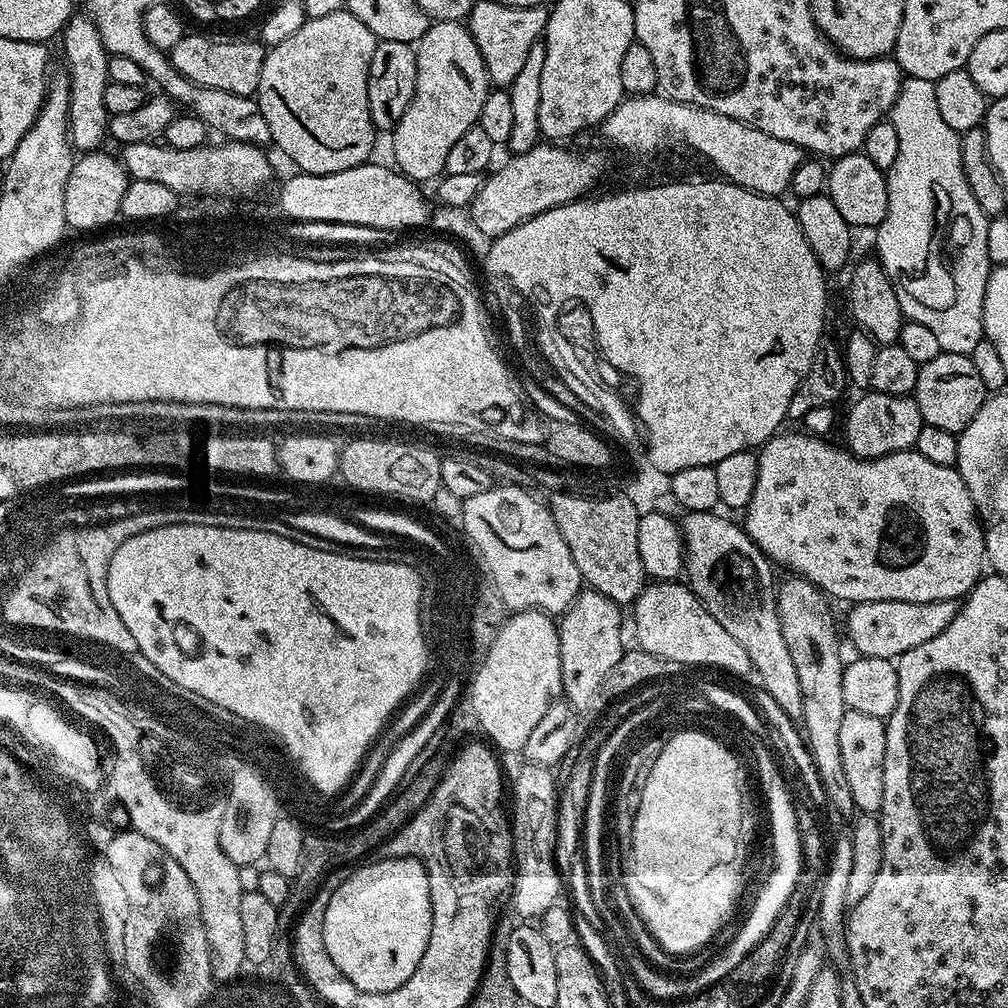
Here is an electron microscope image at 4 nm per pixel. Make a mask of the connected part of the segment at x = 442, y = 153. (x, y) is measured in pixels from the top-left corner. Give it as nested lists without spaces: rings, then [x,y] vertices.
[[[459,20],[429,23],[426,34],[415,45],[416,89],[414,98],[391,133],[395,167],[409,180],[435,181],[444,172],[450,149],[466,130],[477,127],[482,102],[490,91],[488,71],[482,54]]]

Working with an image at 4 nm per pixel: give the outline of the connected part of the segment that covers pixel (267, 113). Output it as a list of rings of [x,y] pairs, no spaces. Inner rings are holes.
[[[341,10],[334,14],[326,14],[322,18],[313,20],[305,19],[304,25],[298,30],[298,34],[290,34],[286,42],[271,45],[266,51],[265,60],[262,62],[261,81],[258,82],[254,99],[260,105],[262,114],[266,118],[266,126],[270,126],[272,144],[280,147],[294,163],[301,173],[310,176],[325,176],[326,174],[338,174],[342,170],[350,170],[359,164],[369,163],[372,147],[376,144],[378,130],[372,125],[370,118],[370,102],[368,101],[368,71],[370,70],[370,58],[374,58],[374,50],[378,41],[376,35],[363,24],[354,13]]]

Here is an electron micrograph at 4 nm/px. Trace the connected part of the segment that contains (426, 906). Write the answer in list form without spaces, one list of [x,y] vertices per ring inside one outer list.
[[[396,854],[393,857],[393,860],[376,860],[373,864],[362,865],[336,889],[331,889],[322,930],[318,933],[334,966],[338,966],[340,973],[361,994],[388,992],[402,986],[402,982],[414,974],[418,962],[422,962],[422,954],[430,938],[433,904],[430,902],[430,882],[424,862],[407,854]]]

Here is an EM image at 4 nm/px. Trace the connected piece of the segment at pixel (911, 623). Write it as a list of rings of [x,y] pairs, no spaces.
[[[935,600],[934,602],[862,602],[852,604],[848,612],[848,640],[857,648],[860,656],[886,658],[895,661],[906,650],[930,642],[950,626],[958,611],[957,601]]]

